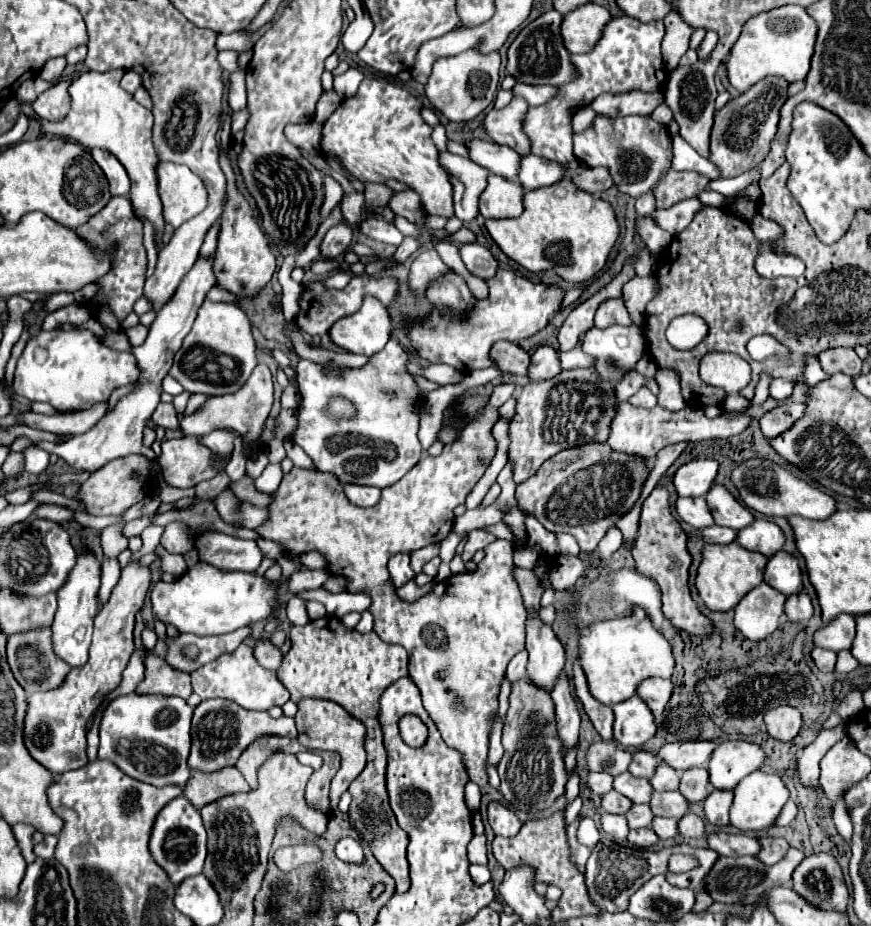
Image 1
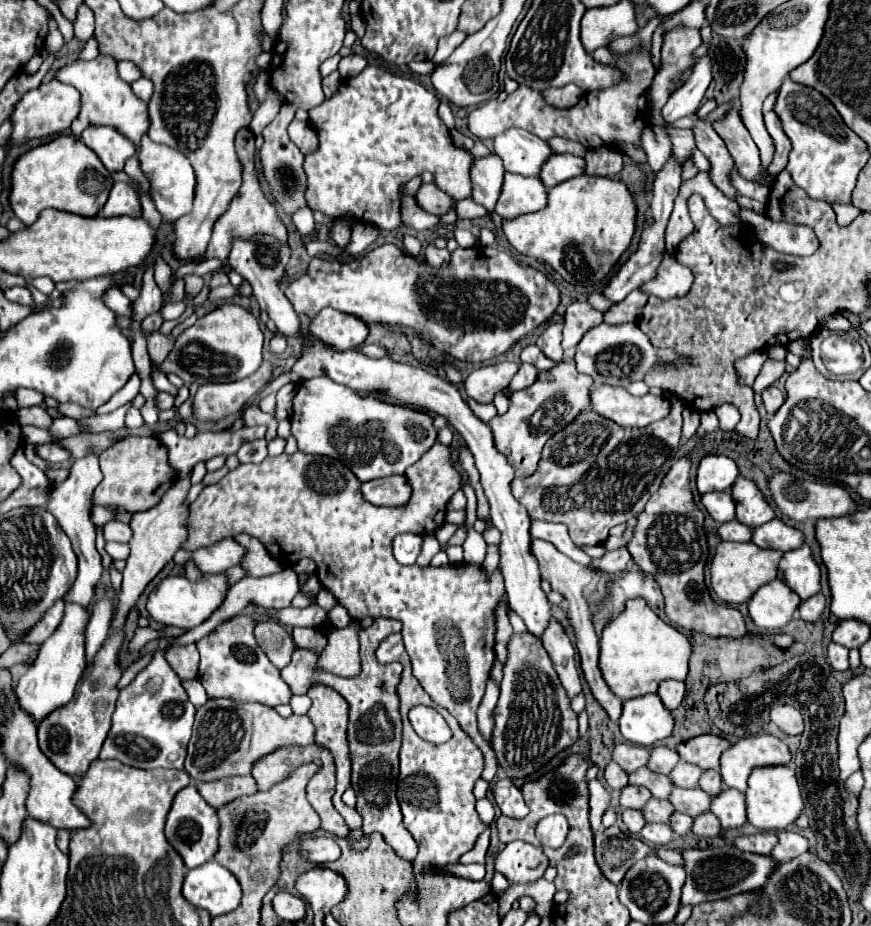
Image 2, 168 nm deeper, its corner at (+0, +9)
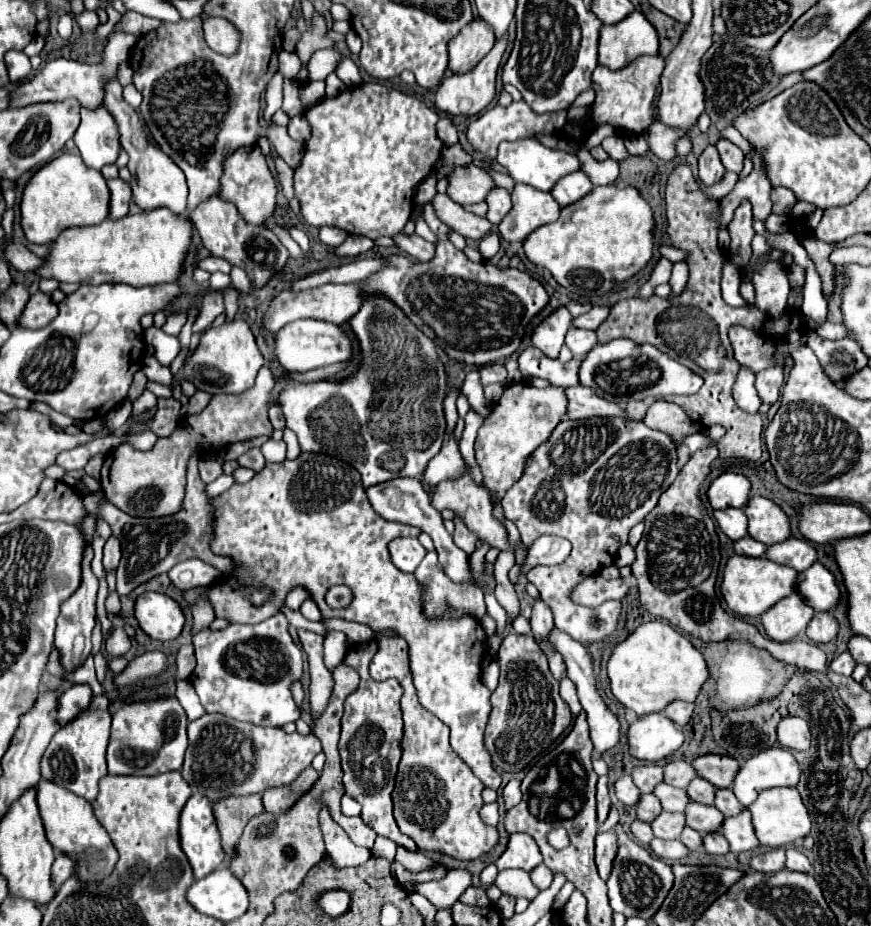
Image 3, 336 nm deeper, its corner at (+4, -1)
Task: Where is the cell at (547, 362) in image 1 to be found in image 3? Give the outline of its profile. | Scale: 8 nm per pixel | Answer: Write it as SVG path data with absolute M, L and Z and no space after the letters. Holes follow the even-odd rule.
M562 307L554 311L548 319L544 319L534 329L534 335L532 335L534 347L538 347L546 357L558 359L558 353L564 345L564 335L570 325L572 325L572 315L568 313L568 309Z

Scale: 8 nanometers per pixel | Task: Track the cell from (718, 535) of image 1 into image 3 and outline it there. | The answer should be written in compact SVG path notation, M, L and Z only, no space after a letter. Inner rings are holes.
M742 537L738 541L734 541L734 551L738 555L748 555L748 557L764 557L766 553L766 545L758 543L752 537Z

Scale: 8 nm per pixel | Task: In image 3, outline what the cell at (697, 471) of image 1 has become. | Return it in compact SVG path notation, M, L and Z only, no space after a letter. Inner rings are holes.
M722 473L720 477L712 479L706 495L714 509L744 507L750 497L750 483L740 473Z

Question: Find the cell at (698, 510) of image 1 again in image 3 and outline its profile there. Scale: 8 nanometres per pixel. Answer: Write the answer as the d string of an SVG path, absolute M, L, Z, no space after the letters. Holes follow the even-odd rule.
M728 507L728 509L718 509L714 511L714 519L718 523L718 527L724 531L726 537L730 537L732 541L746 537L746 515L742 509L736 507Z

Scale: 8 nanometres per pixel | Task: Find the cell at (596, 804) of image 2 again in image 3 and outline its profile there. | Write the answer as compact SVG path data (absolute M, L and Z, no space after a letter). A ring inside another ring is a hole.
M600 777L598 779L598 793L596 793L596 801L598 801L598 821L604 823L610 811L610 795L608 795L608 777Z

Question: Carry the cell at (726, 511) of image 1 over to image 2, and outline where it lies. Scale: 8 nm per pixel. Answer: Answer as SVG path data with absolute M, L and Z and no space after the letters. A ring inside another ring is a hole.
M738 477L732 487L732 497L736 501L736 517L740 523L748 527L760 527L776 517L772 505L764 499L762 491L756 487L754 481Z

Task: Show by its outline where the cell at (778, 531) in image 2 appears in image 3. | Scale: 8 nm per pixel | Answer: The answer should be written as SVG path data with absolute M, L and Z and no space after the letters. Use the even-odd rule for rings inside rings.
M790 537L786 541L770 545L768 551L766 551L766 559L770 559L770 561L788 559L788 561L778 561L778 563L788 565L788 567L792 567L796 571L804 571L816 561L816 551L808 541ZM790 559L794 559L794 561L790 561Z

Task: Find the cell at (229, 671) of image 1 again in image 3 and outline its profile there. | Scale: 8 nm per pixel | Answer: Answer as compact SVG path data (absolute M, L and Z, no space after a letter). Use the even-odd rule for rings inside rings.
M282 613L254 625L232 623L222 631L206 629L194 637L196 669L190 681L208 713L222 713L236 721L282 727L300 717L290 683L302 675L304 653L288 633Z

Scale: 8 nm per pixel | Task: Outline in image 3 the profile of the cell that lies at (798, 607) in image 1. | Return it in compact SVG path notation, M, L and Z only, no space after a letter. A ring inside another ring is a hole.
M814 613L810 625L806 627L806 637L814 643L828 643L838 635L838 623L832 613Z

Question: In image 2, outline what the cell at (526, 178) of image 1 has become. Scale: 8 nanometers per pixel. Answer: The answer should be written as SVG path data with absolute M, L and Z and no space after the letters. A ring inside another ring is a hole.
M552 155L540 173L542 183L550 189L558 183L564 183L572 177L582 175L586 169L586 161L584 157L574 157L574 155Z

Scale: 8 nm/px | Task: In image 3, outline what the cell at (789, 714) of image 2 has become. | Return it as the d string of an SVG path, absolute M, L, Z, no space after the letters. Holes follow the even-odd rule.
M784 717L778 723L778 741L784 747L804 751L810 745L810 727L800 717Z

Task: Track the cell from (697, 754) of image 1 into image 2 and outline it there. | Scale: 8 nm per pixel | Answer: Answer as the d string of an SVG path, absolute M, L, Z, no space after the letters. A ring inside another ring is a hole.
M700 735L700 737L692 737L686 743L678 745L678 755L692 763L706 769L720 769L720 755L722 751L726 751L730 747L730 743L718 735Z

